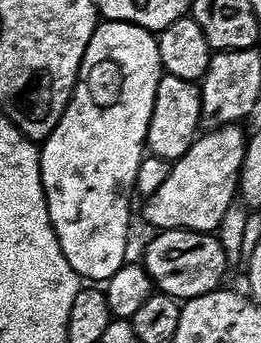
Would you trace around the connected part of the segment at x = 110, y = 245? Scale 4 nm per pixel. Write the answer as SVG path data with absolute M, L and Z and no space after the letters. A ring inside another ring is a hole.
M100 20L96 24L93 35L89 39L89 47L85 47L85 55L81 59L79 78L75 81L75 90L71 92L69 103L53 131L44 137L39 150L39 170L41 171L41 183L47 200L49 219L55 228L57 239L61 243L61 251L65 259L69 259L69 267L79 274L80 278L89 280L91 283L106 283L109 278L128 260L127 236L131 233L131 197L135 193L135 180L137 179L137 167L141 167L145 156L147 143L147 128L149 119L153 115L153 99L157 95L157 83L163 77L163 64L159 54L159 43L156 34L150 29L134 25L128 21L105 21Z

